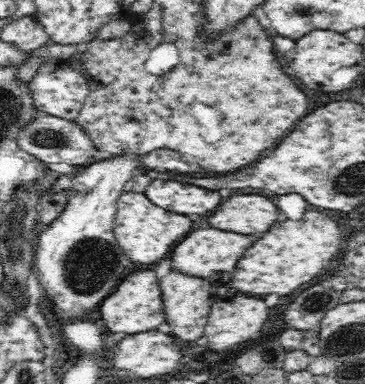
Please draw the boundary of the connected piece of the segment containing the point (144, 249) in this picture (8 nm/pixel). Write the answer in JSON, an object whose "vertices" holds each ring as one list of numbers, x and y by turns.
{"vertices":[[122,192,117,201,117,211,113,229,118,237,118,243,124,249,124,253,138,263,154,263,162,259,162,255,174,249,176,243,192,231,190,227,192,223,188,217,156,207,154,203,148,201,144,193]]}

